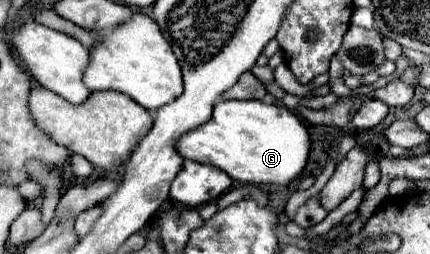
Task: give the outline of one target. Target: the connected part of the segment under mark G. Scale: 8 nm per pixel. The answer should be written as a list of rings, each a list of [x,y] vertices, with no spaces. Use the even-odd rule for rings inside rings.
[[[219,101],[215,105],[213,117],[205,125],[193,129],[193,133],[183,135],[177,147],[185,159],[215,165],[237,183],[285,187],[303,173],[309,151],[311,151],[311,137],[301,117],[289,111],[285,105],[269,105],[263,101]]]

